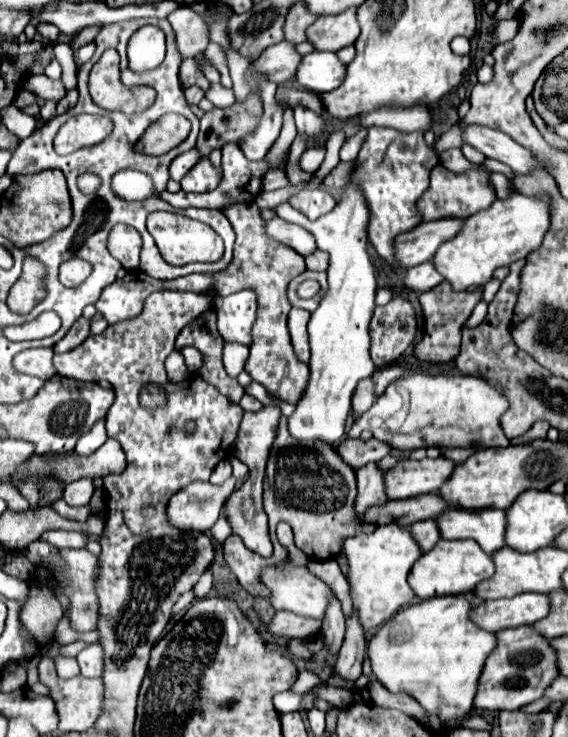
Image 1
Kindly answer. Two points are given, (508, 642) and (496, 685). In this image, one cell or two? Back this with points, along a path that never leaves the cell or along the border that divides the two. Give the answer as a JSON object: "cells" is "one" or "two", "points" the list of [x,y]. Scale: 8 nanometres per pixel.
{"cells":"one","points":[[514,668]]}

